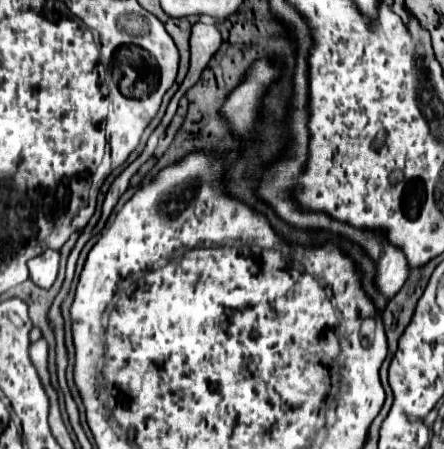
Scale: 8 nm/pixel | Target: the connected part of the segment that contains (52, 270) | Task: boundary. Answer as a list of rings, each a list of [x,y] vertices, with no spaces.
[[[46,250],[44,254],[32,258],[28,262],[30,280],[40,288],[50,288],[58,274],[58,260],[60,260],[60,254],[56,250]]]

